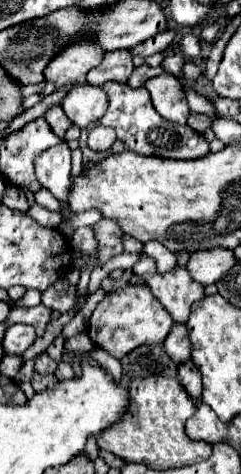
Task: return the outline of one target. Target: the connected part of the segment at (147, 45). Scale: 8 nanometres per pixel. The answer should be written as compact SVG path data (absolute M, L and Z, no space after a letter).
M167 30L152 39L148 39L143 43L135 46L135 48L128 48L132 56L142 55L144 57L151 56L168 47L174 40L176 33L174 30Z

